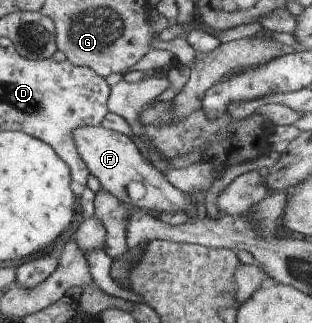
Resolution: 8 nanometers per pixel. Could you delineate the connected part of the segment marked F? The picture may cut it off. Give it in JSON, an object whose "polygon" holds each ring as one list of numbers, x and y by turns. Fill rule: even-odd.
{"polygon":[[86,125,72,131,72,141,88,173,100,184,100,189,114,195,122,204,158,213,184,211,186,215,194,215,198,211,194,207,194,201,190,201,186,194,172,187,162,173,146,163,138,147,126,135,104,129,100,125]]}

